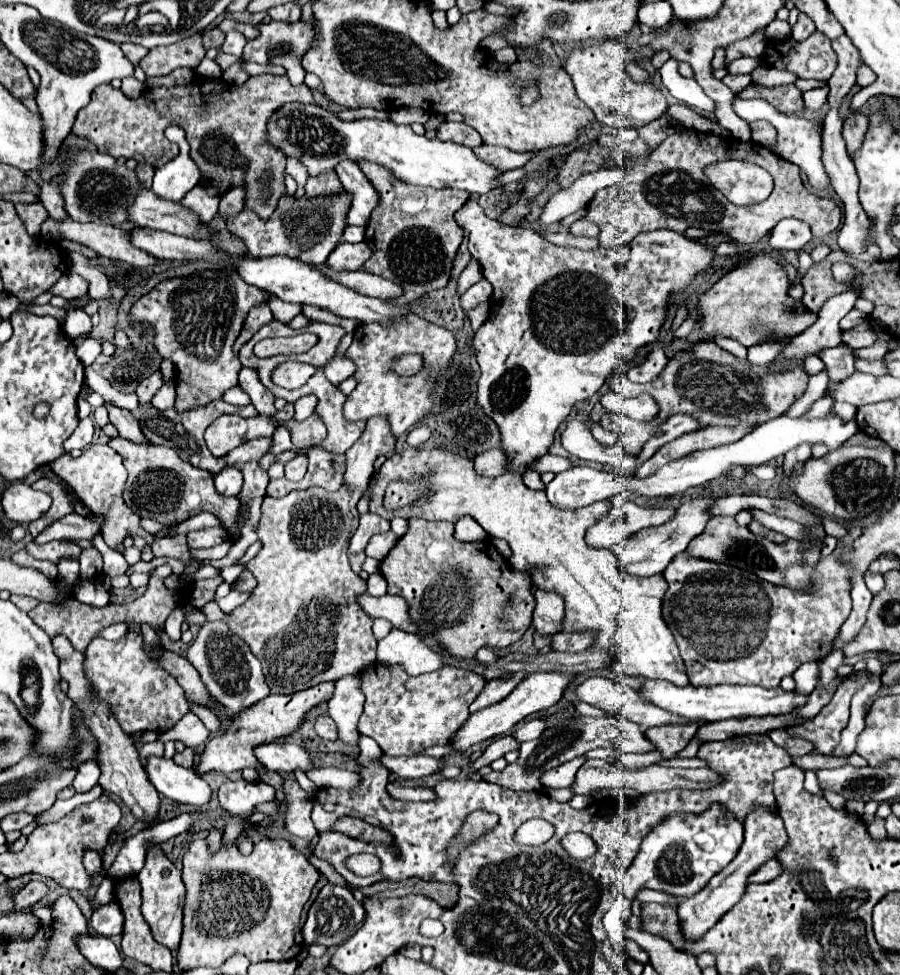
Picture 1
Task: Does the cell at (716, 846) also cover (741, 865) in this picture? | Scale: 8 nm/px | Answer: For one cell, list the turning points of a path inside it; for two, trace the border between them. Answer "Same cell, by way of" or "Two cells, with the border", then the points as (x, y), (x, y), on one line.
Two cells, with the border (705, 888), (710, 878), (726, 868), (740, 851), (740, 846), (744, 843), (744, 823)

